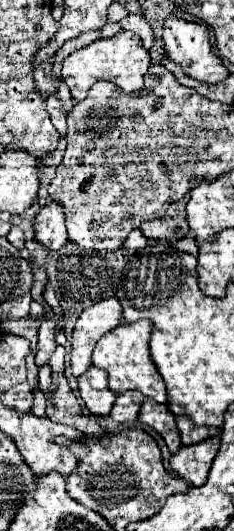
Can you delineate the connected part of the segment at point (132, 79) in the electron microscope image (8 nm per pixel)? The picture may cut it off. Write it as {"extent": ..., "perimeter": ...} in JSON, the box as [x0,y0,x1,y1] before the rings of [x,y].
{"extent":[62,32,150,102],"perimeter":[[[118,32],[112,38],[100,38],[92,44],[72,52],[62,62],[62,78],[70,88],[70,94],[76,102],[84,100],[88,90],[98,80],[110,80],[116,86],[120,86],[128,94],[136,94],[144,86],[144,74],[150,68],[150,56],[148,50],[144,50],[132,32]]]}

